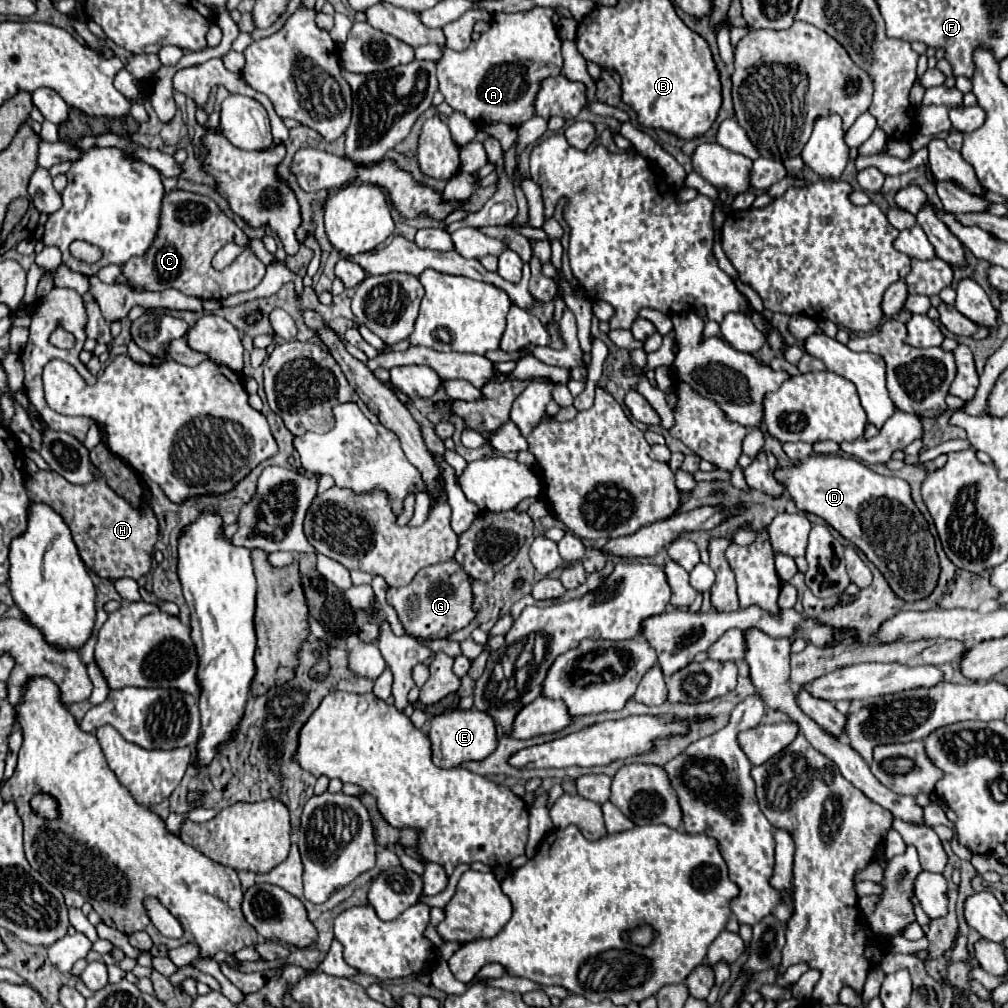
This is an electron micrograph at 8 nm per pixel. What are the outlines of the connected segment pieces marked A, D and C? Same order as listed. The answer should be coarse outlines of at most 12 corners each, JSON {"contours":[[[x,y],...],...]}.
{"contours":[[[553,8],[493,14],[437,62],[445,102],[483,126],[535,116],[563,72]],[[811,454],[773,476],[899,598],[939,580],[905,480]],[[173,190],[147,254],[123,276],[135,290],[213,300],[253,290],[265,264],[211,198]]]}

